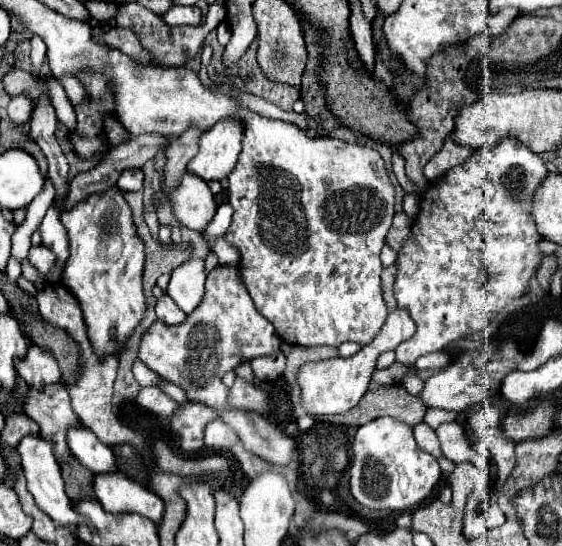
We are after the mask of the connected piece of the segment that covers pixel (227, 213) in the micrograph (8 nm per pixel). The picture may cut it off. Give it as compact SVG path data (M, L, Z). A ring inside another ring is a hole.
M222 204L222 206L216 210L214 218L210 220L210 224L208 224L208 226L204 228L204 232L202 232L202 240L204 240L204 244L208 246L210 252L212 252L214 244L218 242L218 238L220 238L222 234L226 234L230 222L232 222L232 206L230 206L230 204Z

